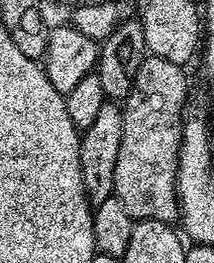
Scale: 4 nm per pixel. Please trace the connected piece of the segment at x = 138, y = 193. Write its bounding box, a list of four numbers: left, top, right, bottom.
[113,55,189,223]

